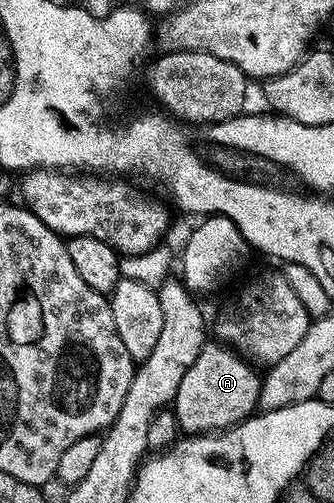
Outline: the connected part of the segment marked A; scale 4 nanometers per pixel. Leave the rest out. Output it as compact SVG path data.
M226 344L204 346L201 356L193 360L193 368L185 372L181 388L177 388L173 409L180 431L187 436L210 434L244 422L256 413L260 385L260 371L232 347Z

